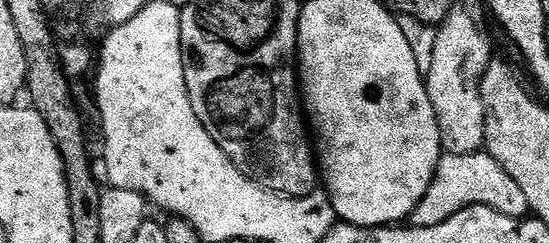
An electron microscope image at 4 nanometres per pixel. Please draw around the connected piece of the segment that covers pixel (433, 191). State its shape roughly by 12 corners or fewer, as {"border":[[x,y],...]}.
{"border":[[486,153],[440,159],[410,226],[463,207],[528,218],[521,185]]}

